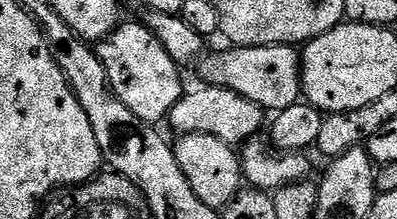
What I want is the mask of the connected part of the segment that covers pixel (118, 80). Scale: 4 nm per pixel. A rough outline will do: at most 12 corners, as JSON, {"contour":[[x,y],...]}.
{"contour":[[122,22],[95,51],[113,93],[160,125],[182,69],[144,23]]}

